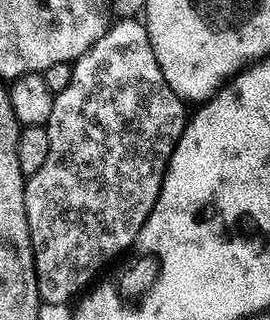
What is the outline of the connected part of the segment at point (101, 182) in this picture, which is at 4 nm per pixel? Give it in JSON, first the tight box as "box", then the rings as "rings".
{"box":[24,18,186,304],"rings":[[[120,18],[113,21],[105,35],[97,43],[94,43],[77,62],[71,63],[71,68],[70,84],[66,88],[62,88],[62,92],[56,95],[54,112],[50,112],[50,120],[47,125],[50,136],[50,152],[46,155],[42,168],[38,168],[38,172],[27,175],[24,183],[26,220],[29,224],[30,240],[33,241],[38,292],[40,293],[40,301],[44,304],[71,303],[101,273],[99,270],[115,254],[121,253],[120,255],[123,255],[136,241],[142,224],[146,224],[146,220],[158,200],[160,189],[164,183],[164,174],[168,171],[168,162],[172,159],[172,150],[178,144],[186,125],[186,113],[184,114],[186,103],[184,99],[173,92],[170,84],[166,84],[166,76],[162,76],[162,68],[158,68],[158,60],[154,56],[154,48],[150,44],[148,27],[144,25],[143,21],[136,18]]]}

